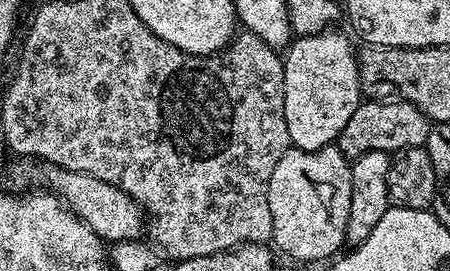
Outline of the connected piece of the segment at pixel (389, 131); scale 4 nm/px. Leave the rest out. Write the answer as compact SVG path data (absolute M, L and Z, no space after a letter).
M366 99L356 107L356 111L352 111L352 119L348 119L344 131L340 131L336 144L347 159L368 151L384 151L393 155L399 149L425 146L431 132L430 118L425 117L412 103L397 99Z

